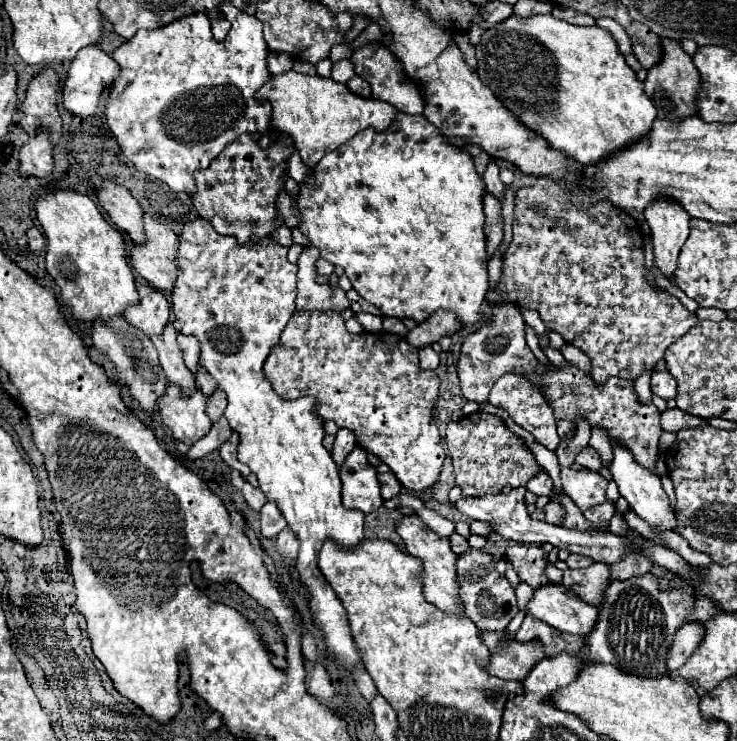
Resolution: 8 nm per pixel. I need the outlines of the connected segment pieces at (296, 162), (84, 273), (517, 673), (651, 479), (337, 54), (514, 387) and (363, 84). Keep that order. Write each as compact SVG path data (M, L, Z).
M298 152L290 154L290 158L288 158L288 162L286 162L286 172L288 172L298 184L304 182L304 180L312 174L312 170L302 162L302 158L298 158Z
M60 190L38 198L36 218L48 238L48 274L60 286L60 298L76 320L108 320L112 316L122 316L128 306L140 304L124 236L106 222L90 196L74 190Z
M510 640L506 646L502 646L502 650L492 652L488 670L490 674L504 680L524 680L534 664L542 658L546 658L546 654L538 642L520 644L516 640Z
M610 438L610 446L612 446L612 462L608 464L608 470L612 474L612 478L616 480L618 488L620 488L620 496L624 496L628 500L628 504L632 506L632 510L636 514L640 514L640 518L644 518L650 526L660 526L664 530L674 530L676 528L676 518L670 510L670 500L662 488L660 476L656 476L654 472L650 472L648 468L644 468L640 462L636 462L636 458L630 454L630 450L626 450L616 438Z
M341 43L332 47L329 58L333 63L335 63L342 59L349 59L352 53L353 52L349 43Z
M506 372L490 390L490 404L494 406L502 406L510 412L512 420L522 426L526 432L530 432L540 444L544 444L548 450L556 450L560 438L556 432L556 418L554 418L554 410L548 402L548 396L544 394L544 390L532 382L528 378L528 374L516 374L516 372Z
M354 76L352 80L348 80L348 84L346 84L354 94L360 94L360 96L364 96L364 98L370 98L372 96L372 90L370 90L370 84L364 80L364 78L358 78L358 76Z

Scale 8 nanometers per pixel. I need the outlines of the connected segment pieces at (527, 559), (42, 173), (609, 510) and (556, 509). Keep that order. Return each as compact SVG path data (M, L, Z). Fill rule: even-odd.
M512 544L506 548L506 558L512 562L520 580L530 586L542 584L542 574L548 564L548 554L536 544Z
M42 130L38 138L30 138L28 144L20 150L20 174L22 176L36 176L48 178L54 172L54 158L52 158L52 142L50 134Z
M604 502L602 506L594 506L594 510L588 510L584 514L584 518L590 520L590 524L594 524L594 526L598 526L598 524L610 524L614 512L616 512L614 504L612 502Z
M548 502L544 506L544 514L546 514L546 520L552 522L552 524L560 524L562 522L562 508L558 506L558 502Z

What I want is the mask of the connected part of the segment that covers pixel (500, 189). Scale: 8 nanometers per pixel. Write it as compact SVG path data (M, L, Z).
M490 158L488 166L486 166L484 182L486 182L486 190L488 190L488 192L494 192L494 194L498 194L500 198L504 198L504 184L502 184L502 180L500 180L500 168L498 168L498 164L496 164L494 158Z

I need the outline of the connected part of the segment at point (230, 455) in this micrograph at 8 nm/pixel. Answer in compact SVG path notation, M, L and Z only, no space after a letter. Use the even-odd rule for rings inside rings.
M232 432L232 436L228 438L228 442L224 442L224 444L220 446L220 456L222 456L222 460L224 460L230 468L236 468L236 470L242 472L242 476L248 476L248 474L250 474L250 468L248 468L246 464L238 462L238 458L236 458L238 442L240 442L238 432Z

